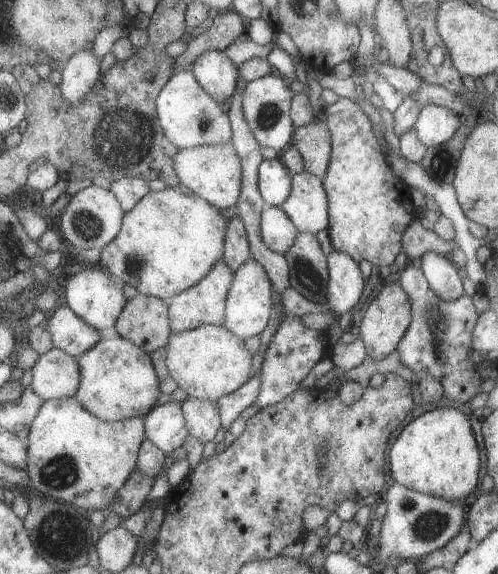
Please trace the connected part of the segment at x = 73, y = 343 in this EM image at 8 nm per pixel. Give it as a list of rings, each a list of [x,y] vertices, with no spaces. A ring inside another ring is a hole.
[[[68,304],[57,307],[49,319],[48,328],[52,331],[55,346],[75,357],[86,354],[103,339],[99,330],[88,324],[81,316],[78,316]]]

